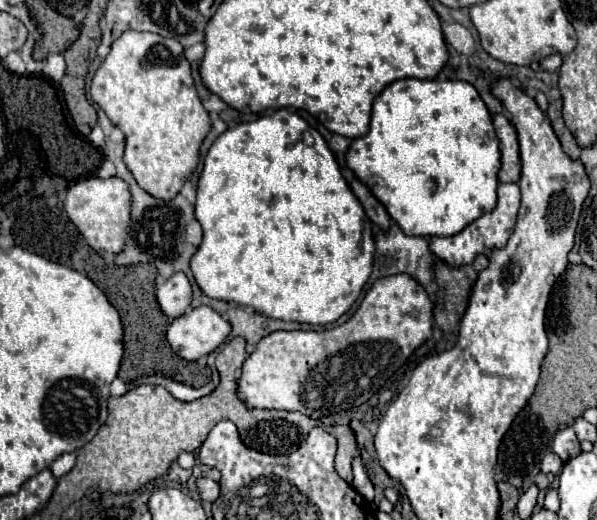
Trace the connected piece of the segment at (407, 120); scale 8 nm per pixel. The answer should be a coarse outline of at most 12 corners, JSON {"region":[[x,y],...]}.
{"region":[[396,80],[346,166],[412,236],[496,206],[490,112]]}

